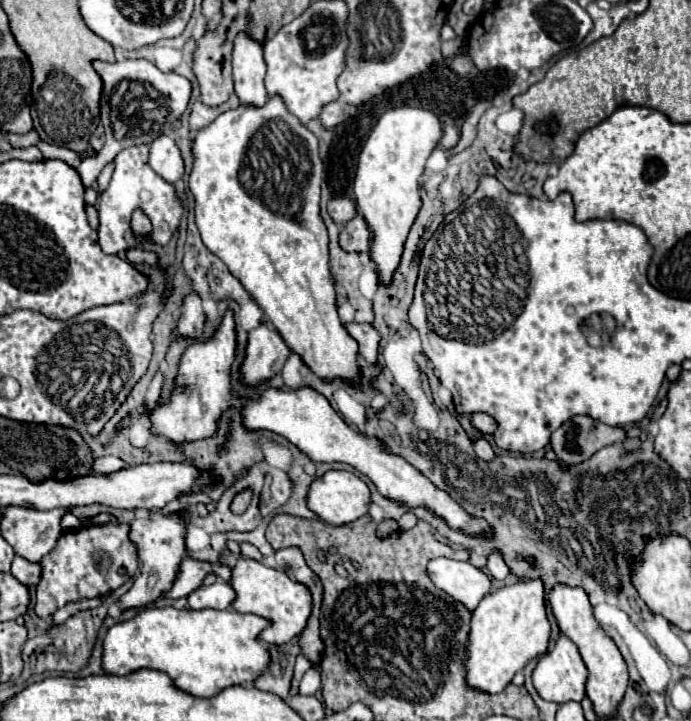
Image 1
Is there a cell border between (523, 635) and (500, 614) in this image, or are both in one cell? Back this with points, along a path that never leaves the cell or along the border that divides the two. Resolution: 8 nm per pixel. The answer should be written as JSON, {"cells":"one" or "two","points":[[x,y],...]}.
{"cells":"one","points":[[509,628]]}

